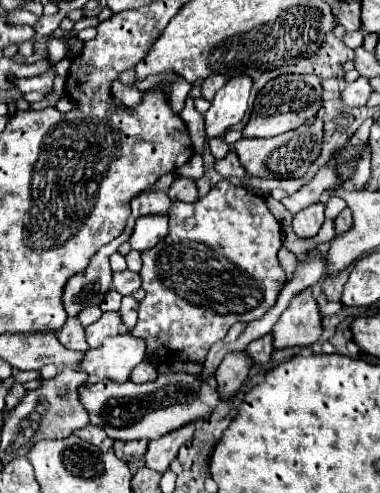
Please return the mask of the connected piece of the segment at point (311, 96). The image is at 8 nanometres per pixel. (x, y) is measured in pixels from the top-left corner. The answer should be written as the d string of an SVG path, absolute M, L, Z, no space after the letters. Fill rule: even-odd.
M280 75L266 83L266 87L254 99L250 121L244 127L244 137L276 137L286 131L298 129L322 107L322 85L314 75Z

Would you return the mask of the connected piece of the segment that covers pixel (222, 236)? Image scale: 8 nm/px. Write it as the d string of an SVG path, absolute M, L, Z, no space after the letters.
M228 179L218 181L210 193L196 203L174 203L168 217L168 235L158 241L156 247L142 253L144 265L140 277L146 297L140 303L138 323L132 335L146 339L148 351L156 351L162 363L176 359L202 361L210 347L222 341L234 323L260 319L274 307L286 283L286 273L276 257L282 247L282 231L278 219L270 213L260 195L232 185Z

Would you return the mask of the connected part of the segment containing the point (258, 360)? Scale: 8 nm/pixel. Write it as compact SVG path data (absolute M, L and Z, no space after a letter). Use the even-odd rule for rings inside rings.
M264 335L262 339L256 339L246 347L246 357L250 357L252 365L264 365L272 357L272 339L270 335Z

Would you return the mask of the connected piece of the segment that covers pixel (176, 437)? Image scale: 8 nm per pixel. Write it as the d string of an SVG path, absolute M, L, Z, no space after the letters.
M190 423L190 427L182 427L178 431L172 431L170 435L164 435L162 439L150 441L148 443L148 451L146 451L146 467L150 467L152 471L158 473L166 473L170 463L176 459L178 449L190 441L194 435L194 423Z

